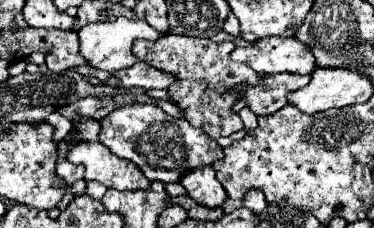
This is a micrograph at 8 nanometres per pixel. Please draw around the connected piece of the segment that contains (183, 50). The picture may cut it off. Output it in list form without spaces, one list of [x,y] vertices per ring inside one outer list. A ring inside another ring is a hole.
[[[170,33],[156,41],[140,39],[134,43],[134,55],[156,69],[174,73],[178,77],[178,83],[168,91],[184,111],[184,117],[196,127],[202,127],[212,139],[218,139],[222,135],[232,135],[244,129],[244,123],[232,111],[236,99],[228,91],[240,83],[260,83],[260,75],[254,75],[254,71],[250,71],[250,67],[244,63],[234,63],[230,59],[230,51],[234,47],[234,43],[214,43],[210,39]]]

